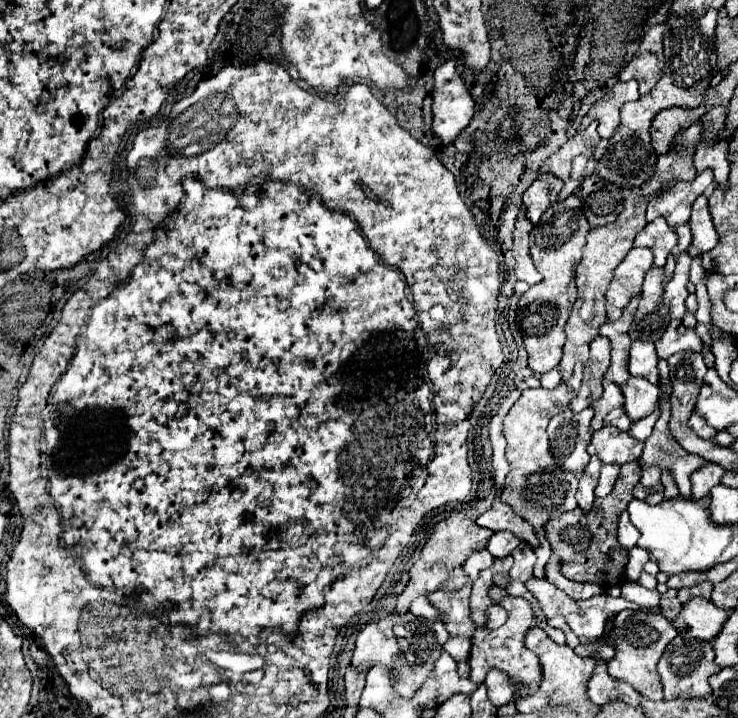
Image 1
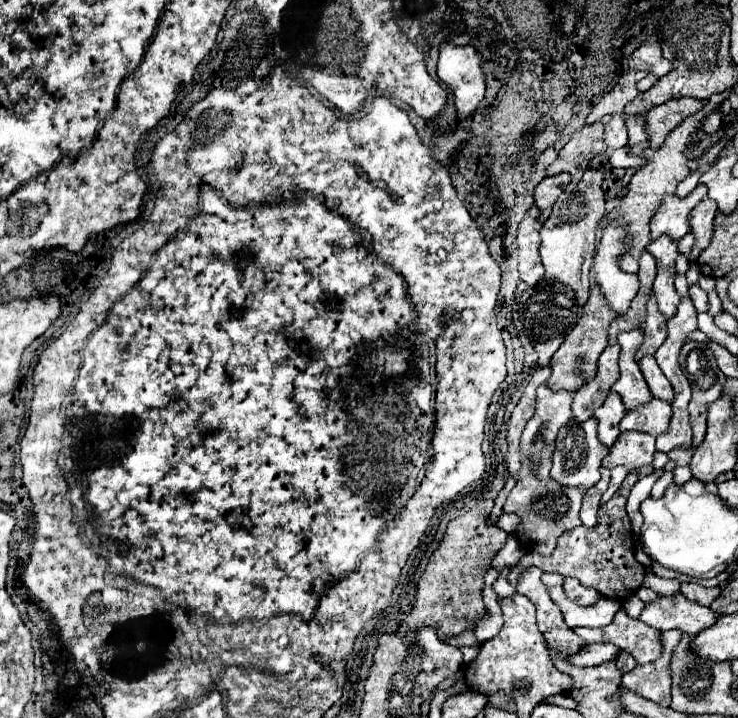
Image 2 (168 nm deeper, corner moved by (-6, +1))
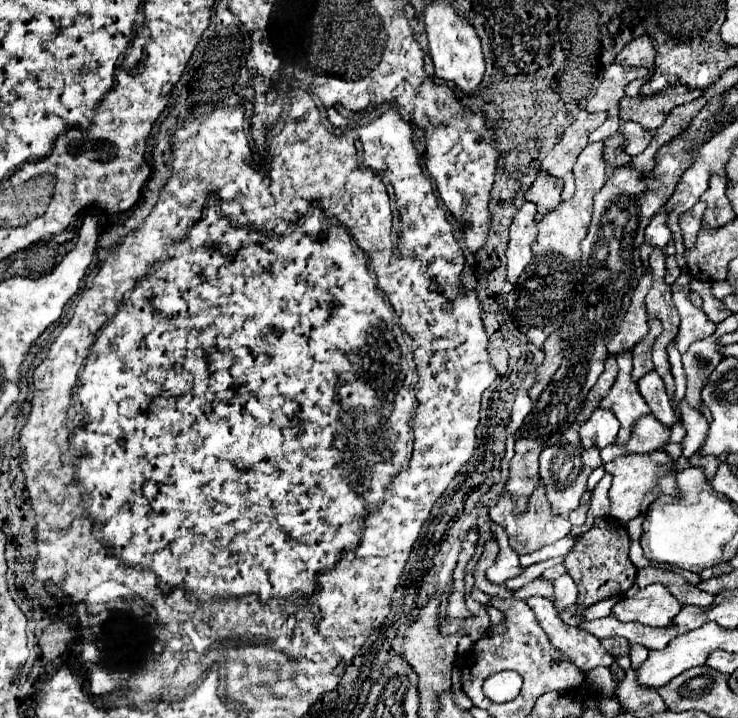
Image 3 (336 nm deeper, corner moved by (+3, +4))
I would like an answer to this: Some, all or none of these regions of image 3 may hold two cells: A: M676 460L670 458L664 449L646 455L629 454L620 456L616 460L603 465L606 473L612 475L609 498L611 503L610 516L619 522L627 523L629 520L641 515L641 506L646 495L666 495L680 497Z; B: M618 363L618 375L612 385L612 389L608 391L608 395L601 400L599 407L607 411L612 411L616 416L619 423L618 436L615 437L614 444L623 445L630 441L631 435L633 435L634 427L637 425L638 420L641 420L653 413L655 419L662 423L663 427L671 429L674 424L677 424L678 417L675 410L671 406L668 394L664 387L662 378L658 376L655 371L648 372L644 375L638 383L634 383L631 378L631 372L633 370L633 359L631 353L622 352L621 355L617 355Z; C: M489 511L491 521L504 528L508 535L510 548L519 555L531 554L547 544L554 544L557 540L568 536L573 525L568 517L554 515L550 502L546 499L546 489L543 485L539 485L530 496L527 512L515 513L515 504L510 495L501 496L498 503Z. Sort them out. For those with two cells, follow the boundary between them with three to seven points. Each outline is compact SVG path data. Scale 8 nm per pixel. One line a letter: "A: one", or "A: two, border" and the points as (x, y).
A: one
B: two, border (637, 383), (637, 389), (651, 412)
C: one

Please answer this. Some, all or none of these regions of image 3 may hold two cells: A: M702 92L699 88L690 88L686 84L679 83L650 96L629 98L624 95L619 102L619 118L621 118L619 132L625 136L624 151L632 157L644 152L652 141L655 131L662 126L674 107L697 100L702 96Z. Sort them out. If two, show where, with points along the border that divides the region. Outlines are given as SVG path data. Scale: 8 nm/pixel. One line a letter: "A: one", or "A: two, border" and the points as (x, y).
A: two, border (621, 121), (633, 121), (654, 131)

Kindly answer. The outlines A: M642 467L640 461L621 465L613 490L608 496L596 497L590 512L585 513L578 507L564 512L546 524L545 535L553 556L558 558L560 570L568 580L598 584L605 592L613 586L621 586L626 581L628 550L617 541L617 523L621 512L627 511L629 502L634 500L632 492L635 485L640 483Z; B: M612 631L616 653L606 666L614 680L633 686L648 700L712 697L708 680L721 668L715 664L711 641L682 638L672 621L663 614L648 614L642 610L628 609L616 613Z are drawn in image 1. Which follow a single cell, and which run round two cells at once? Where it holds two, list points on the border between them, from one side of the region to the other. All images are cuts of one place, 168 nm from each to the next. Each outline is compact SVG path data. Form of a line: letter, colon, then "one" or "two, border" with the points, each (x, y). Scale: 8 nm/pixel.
A: one
B: two, border (678, 635), (664, 648), (656, 666), (662, 683), (664, 698)

